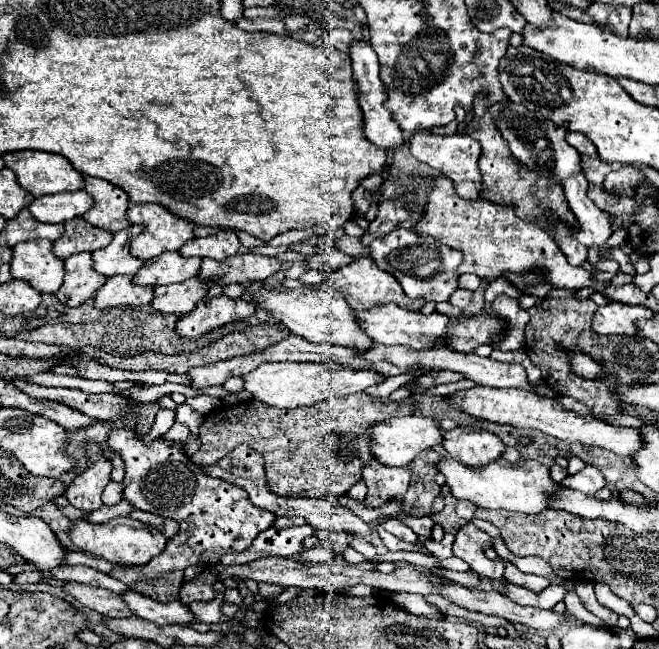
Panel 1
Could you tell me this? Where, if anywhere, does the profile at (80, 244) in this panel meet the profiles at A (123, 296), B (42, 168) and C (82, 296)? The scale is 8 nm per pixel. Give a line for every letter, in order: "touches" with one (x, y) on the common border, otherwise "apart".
A: apart
B: apart
C: touches (76, 253)

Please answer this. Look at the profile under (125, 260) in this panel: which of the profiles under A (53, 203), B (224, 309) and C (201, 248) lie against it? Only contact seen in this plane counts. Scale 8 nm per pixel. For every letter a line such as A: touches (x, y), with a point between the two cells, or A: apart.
A: apart
B: apart
C: apart

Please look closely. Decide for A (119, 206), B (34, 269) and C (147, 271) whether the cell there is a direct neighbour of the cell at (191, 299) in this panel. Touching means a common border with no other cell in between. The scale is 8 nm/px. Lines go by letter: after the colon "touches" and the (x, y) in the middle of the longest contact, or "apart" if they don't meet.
A: apart
B: apart
C: touches (174, 282)

